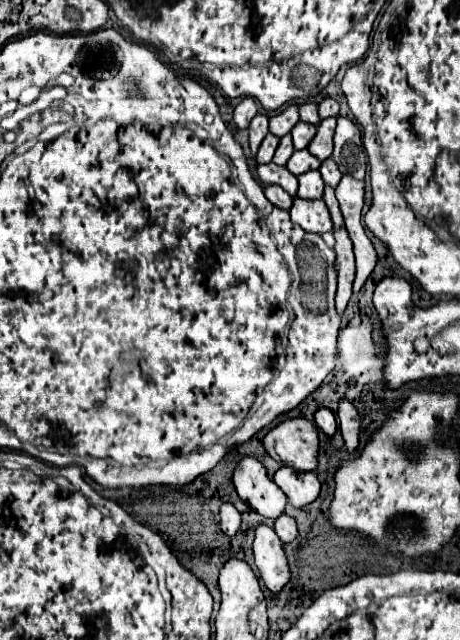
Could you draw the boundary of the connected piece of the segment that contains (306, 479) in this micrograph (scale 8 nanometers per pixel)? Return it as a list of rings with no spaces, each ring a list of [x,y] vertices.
[[[282,465],[274,475],[276,485],[286,493],[294,507],[304,507],[312,503],[320,493],[320,481],[314,471],[296,471],[294,467]]]

